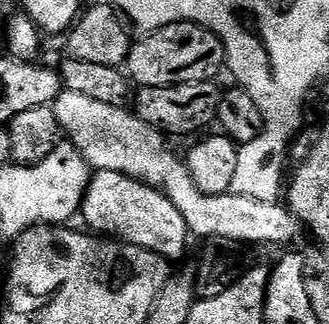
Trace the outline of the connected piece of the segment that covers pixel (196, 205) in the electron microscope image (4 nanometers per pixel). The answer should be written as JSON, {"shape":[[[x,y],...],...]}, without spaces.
{"shape":[[[62,90],[51,105],[62,132],[94,168],[115,171],[132,179],[148,181],[164,191],[183,213],[185,223],[194,236],[205,239],[227,237],[238,245],[245,243],[289,243],[303,224],[288,206],[277,201],[259,201],[242,195],[204,195],[191,181],[188,166],[169,148],[170,140],[162,132],[144,123],[137,114],[125,107],[103,105],[83,93]]]}

